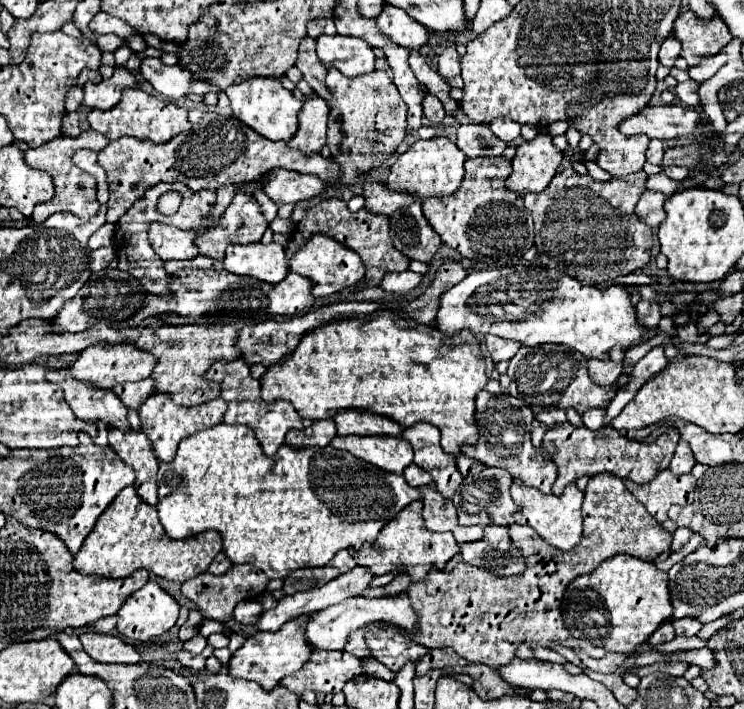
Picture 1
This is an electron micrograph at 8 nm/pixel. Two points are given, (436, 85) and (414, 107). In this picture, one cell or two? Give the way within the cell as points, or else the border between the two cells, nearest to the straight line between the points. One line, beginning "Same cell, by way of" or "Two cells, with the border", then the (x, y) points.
Two cells, with the border (410, 52), (410, 55), (408, 56), (409, 65), (411, 66), (411, 69), (413, 70), (415, 77), (426, 87), (426, 94)

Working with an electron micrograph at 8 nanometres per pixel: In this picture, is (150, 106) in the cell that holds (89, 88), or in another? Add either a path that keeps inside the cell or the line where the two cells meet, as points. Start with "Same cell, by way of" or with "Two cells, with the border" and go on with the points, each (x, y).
Two cells, with the border (92, 109), (112, 109), (121, 100), (122, 92), (125, 89), (137, 86)

